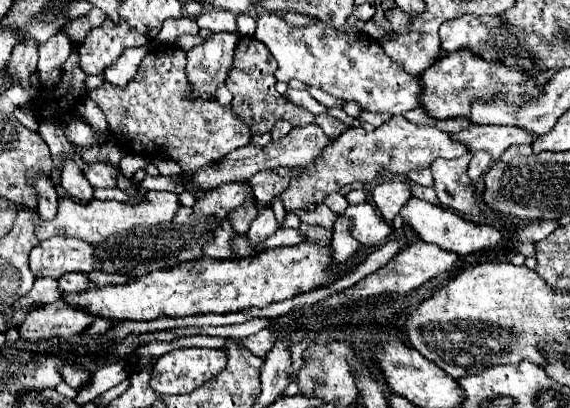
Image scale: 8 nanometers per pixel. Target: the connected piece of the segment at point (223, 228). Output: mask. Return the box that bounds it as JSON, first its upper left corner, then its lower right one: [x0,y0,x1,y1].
[199,218,239,260]

